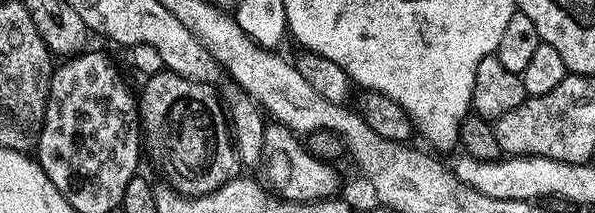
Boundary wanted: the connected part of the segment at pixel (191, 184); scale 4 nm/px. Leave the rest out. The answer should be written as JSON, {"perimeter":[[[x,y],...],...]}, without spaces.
{"perimeter":[[[167,70],[160,71],[143,81],[144,89],[138,92],[138,127],[142,133],[142,148],[152,164],[164,175],[163,183],[183,196],[201,196],[218,190],[227,180],[237,179],[242,165],[236,146],[229,113],[220,105],[213,89],[196,80],[187,80]]]}

